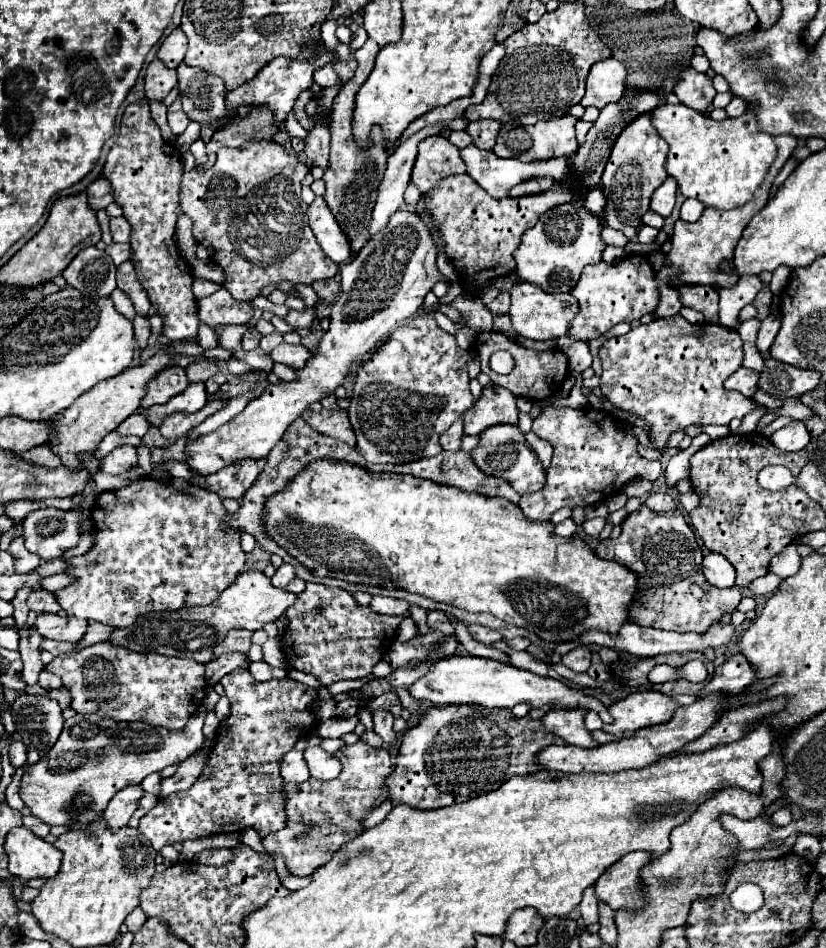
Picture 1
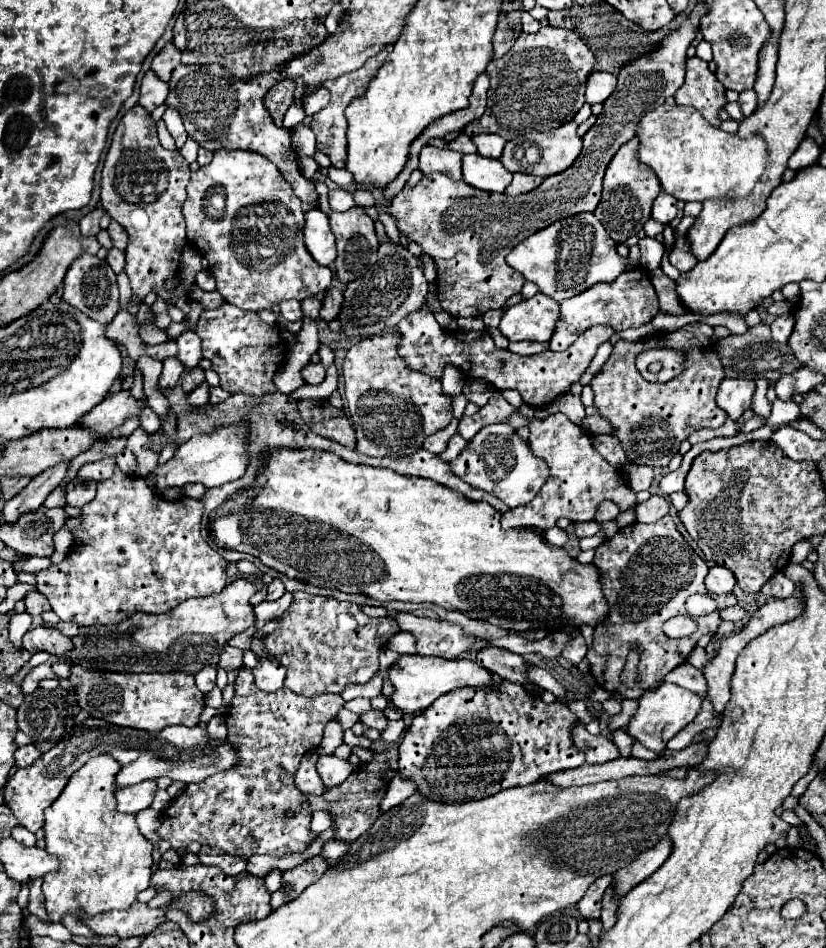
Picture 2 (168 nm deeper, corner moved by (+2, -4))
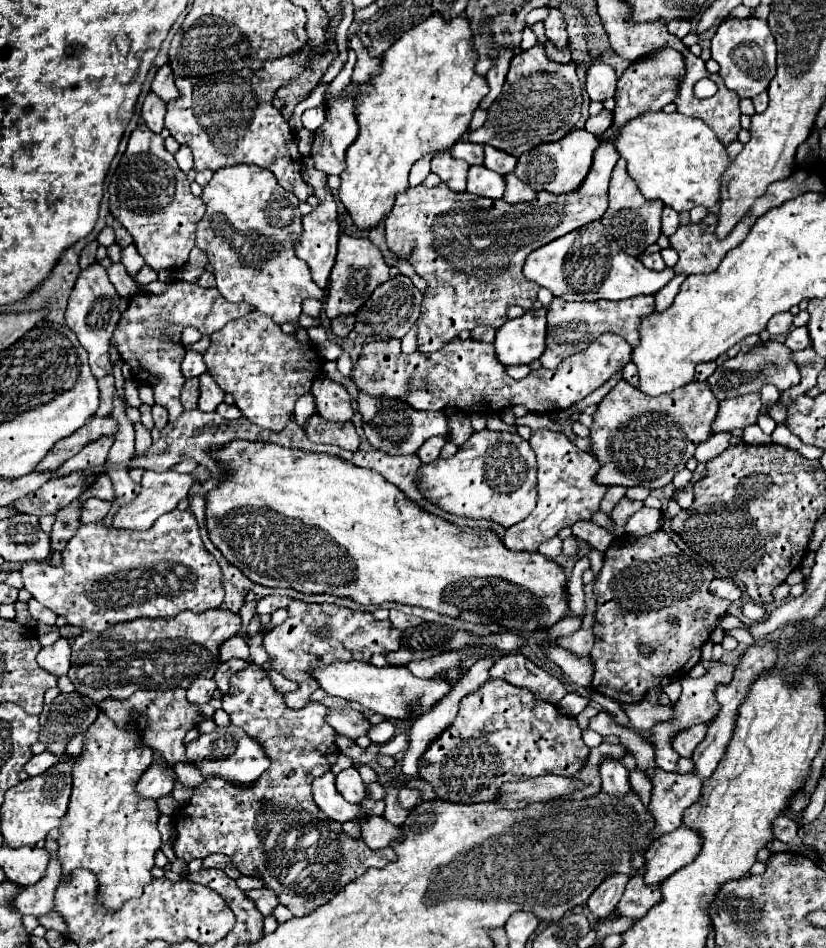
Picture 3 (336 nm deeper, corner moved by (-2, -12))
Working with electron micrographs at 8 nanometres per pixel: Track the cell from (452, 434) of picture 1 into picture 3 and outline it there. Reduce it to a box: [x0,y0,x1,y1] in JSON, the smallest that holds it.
[417,438,447,464]

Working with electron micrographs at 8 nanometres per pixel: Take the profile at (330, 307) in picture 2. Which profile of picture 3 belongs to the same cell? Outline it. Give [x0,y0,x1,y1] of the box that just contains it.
[331,314,355,338]

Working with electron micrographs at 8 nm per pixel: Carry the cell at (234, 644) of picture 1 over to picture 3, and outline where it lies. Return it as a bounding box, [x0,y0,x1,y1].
[213,658,249,694]

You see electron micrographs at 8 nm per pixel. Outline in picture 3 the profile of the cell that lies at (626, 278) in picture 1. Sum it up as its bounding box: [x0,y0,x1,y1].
[539,294,655,368]

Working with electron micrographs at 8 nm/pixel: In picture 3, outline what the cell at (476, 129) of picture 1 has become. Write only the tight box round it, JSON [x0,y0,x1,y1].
[485,146,517,174]

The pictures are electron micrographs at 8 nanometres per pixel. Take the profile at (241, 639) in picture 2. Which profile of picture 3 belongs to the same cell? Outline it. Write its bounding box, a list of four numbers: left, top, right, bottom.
[219,636,249,662]

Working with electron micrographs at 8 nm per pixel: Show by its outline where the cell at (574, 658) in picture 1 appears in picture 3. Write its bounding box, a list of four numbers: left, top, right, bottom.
[555,630,595,656]

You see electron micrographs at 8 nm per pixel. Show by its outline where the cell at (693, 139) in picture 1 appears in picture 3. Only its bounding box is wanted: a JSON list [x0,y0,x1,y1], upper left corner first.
[599,112,733,212]

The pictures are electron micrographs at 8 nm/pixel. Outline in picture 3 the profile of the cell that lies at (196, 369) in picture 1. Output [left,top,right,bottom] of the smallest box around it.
[181,378,199,410]

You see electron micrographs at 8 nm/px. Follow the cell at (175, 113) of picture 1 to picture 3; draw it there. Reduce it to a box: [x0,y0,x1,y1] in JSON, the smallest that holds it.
[175,146,193,172]

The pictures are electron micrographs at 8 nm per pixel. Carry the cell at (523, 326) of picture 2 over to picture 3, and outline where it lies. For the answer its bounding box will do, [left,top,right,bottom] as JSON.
[495,308,547,364]

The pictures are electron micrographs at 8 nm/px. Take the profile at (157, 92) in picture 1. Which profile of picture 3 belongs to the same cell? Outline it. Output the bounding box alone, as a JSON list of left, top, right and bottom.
[141,92,167,134]

